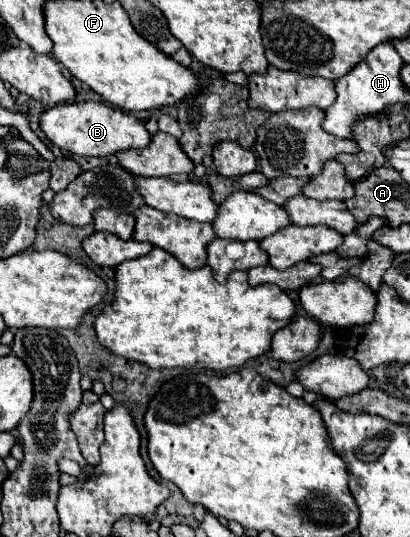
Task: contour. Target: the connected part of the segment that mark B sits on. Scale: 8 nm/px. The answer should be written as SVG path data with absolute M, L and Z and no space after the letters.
M103 102L57 104L41 114L41 130L55 146L77 156L109 156L131 148L145 148L151 144L151 134L141 120Z

